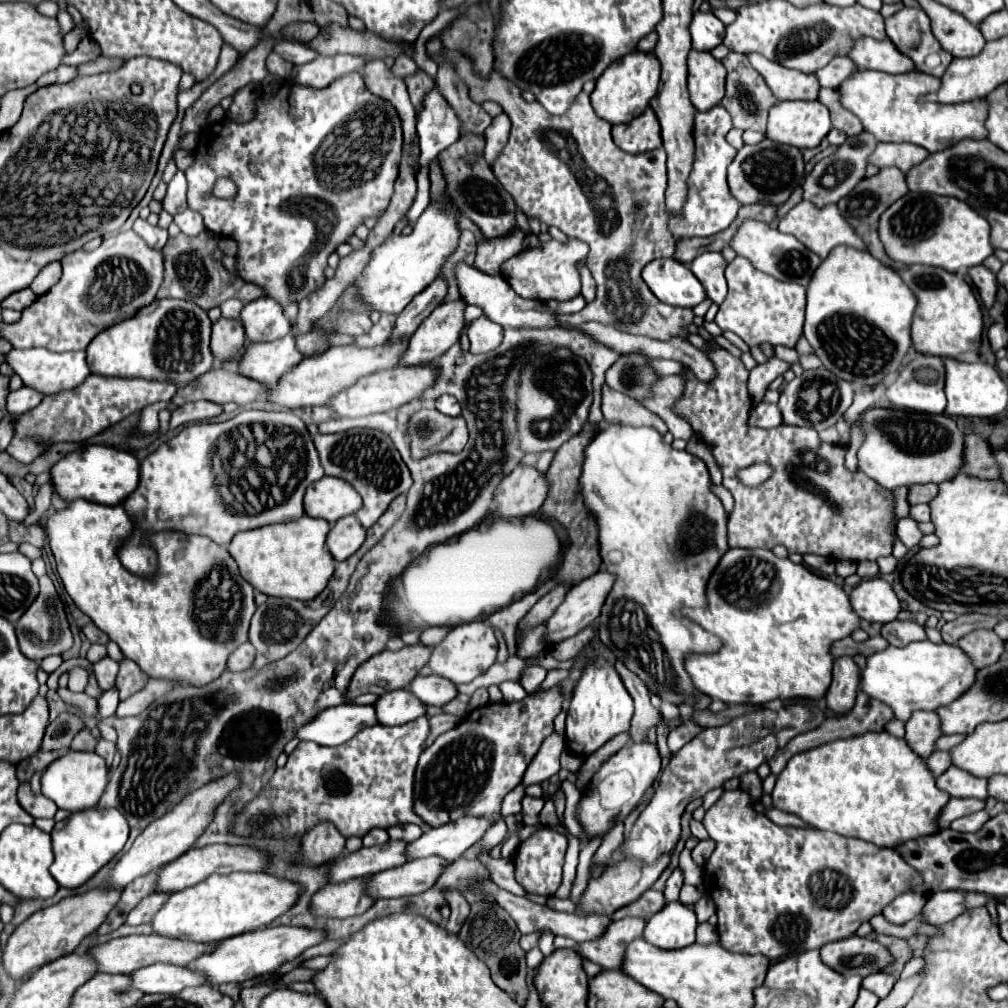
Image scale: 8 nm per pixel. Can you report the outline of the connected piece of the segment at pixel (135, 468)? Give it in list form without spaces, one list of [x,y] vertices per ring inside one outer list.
[[[87,444],[79,450],[65,454],[55,466],[49,470],[53,490],[65,500],[89,500],[97,504],[115,506],[121,504],[139,484],[139,462],[133,454],[125,450],[115,450],[107,446]]]

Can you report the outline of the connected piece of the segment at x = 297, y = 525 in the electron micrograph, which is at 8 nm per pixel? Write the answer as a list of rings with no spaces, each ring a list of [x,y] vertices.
[[[301,516],[293,522],[269,524],[263,528],[239,532],[229,544],[229,552],[239,566],[241,576],[259,592],[277,598],[315,598],[333,576],[335,560],[325,546],[331,524],[321,518]]]

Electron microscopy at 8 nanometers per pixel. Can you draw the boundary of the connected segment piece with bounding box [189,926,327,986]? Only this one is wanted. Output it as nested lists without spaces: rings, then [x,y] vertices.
[[[267,926],[263,930],[245,932],[233,938],[219,942],[213,954],[205,954],[189,964],[191,970],[207,976],[211,986],[219,986],[223,982],[245,982],[259,974],[273,972],[281,968],[285,962],[299,958],[307,948],[321,944],[327,938],[327,932],[311,930],[311,928],[291,928],[291,926]]]

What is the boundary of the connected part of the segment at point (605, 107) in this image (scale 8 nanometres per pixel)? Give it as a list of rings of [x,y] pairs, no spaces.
[[[631,52],[621,60],[615,60],[595,82],[595,90],[591,92],[591,106],[599,118],[609,120],[611,124],[629,122],[635,116],[643,114],[649,106],[649,100],[655,96],[659,88],[659,60],[653,52]]]

